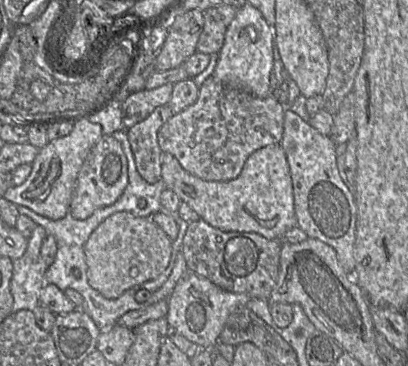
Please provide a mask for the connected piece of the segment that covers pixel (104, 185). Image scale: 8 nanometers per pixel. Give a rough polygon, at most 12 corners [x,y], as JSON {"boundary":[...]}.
{"boundary":[[103,134],[77,176],[69,211],[83,220],[128,184],[122,146]]}

